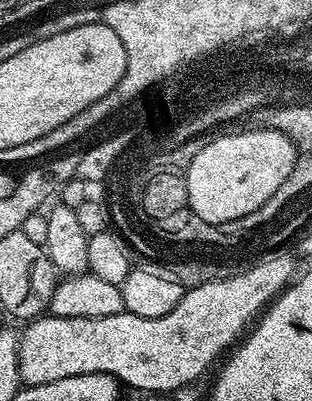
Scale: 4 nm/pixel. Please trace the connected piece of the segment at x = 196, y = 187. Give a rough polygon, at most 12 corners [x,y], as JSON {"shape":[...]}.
{"shape":[[273,129],[236,130],[188,164],[187,207],[230,223],[262,206],[295,165]]}

